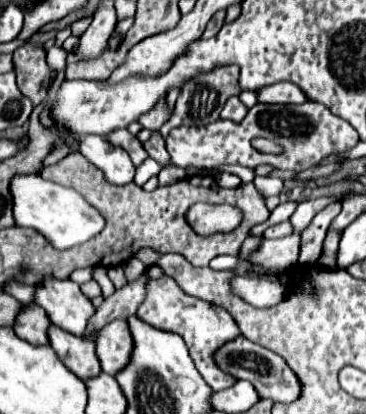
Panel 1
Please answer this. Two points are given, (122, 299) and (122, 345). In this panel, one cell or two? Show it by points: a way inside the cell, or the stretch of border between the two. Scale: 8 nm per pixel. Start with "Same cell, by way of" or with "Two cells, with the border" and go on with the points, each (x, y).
Two cells, with the border (94, 341), (95, 336), (97, 336), (97, 334), (108, 323), (111, 323), (116, 319), (127, 320)

